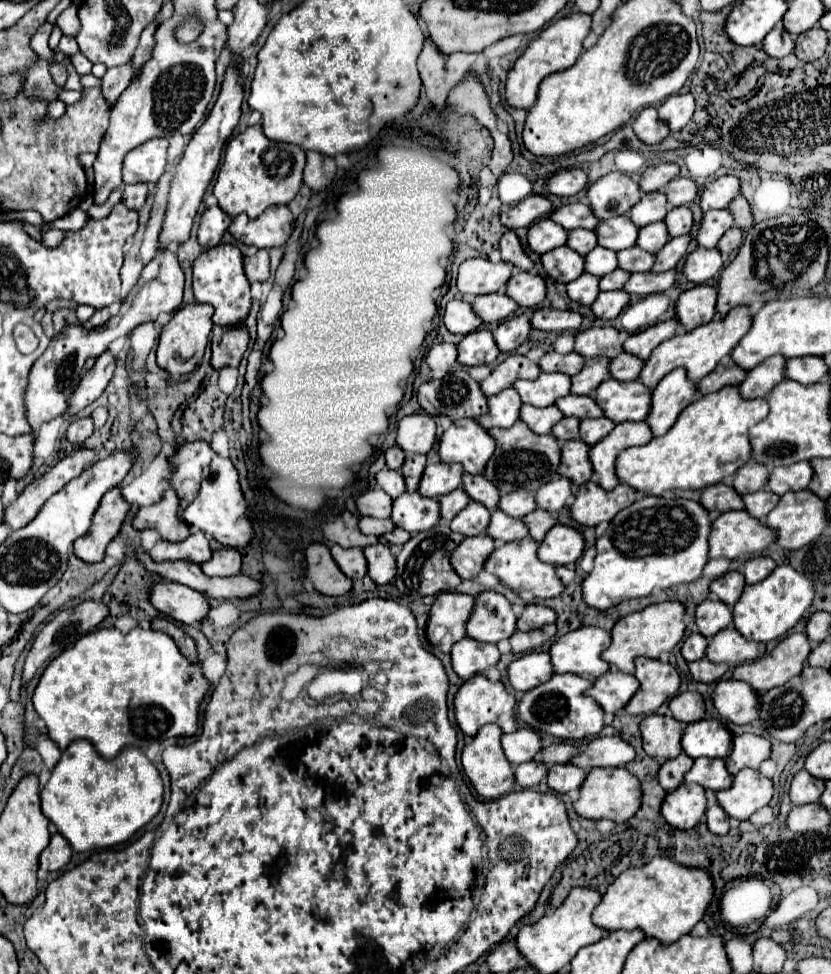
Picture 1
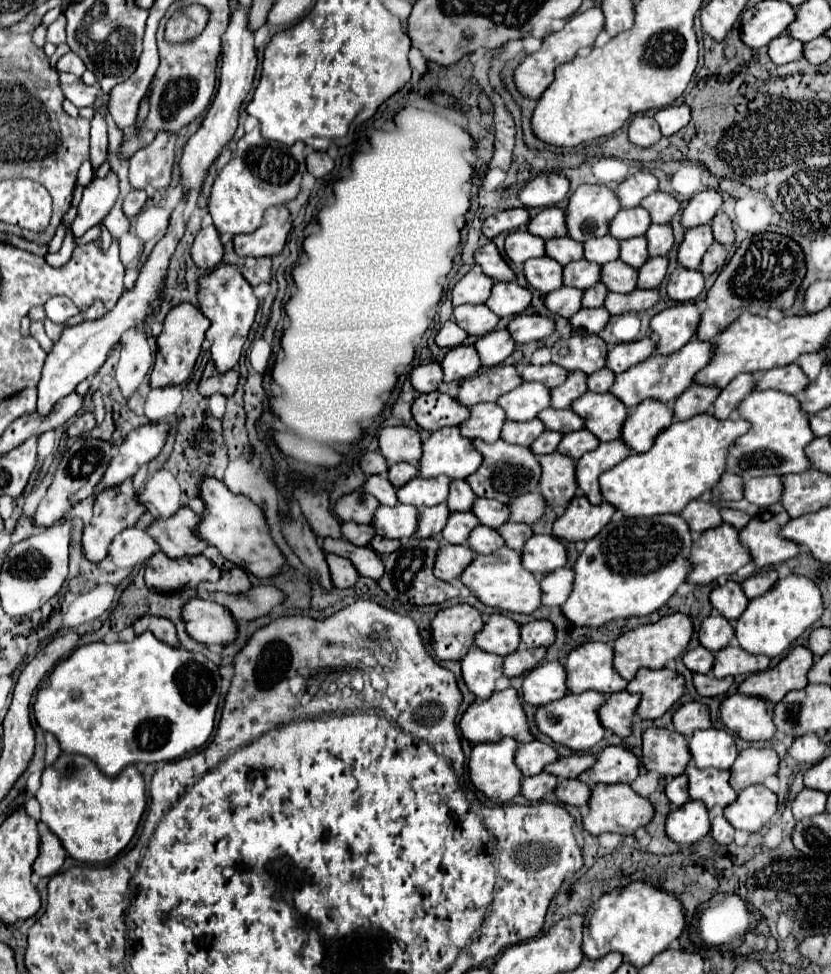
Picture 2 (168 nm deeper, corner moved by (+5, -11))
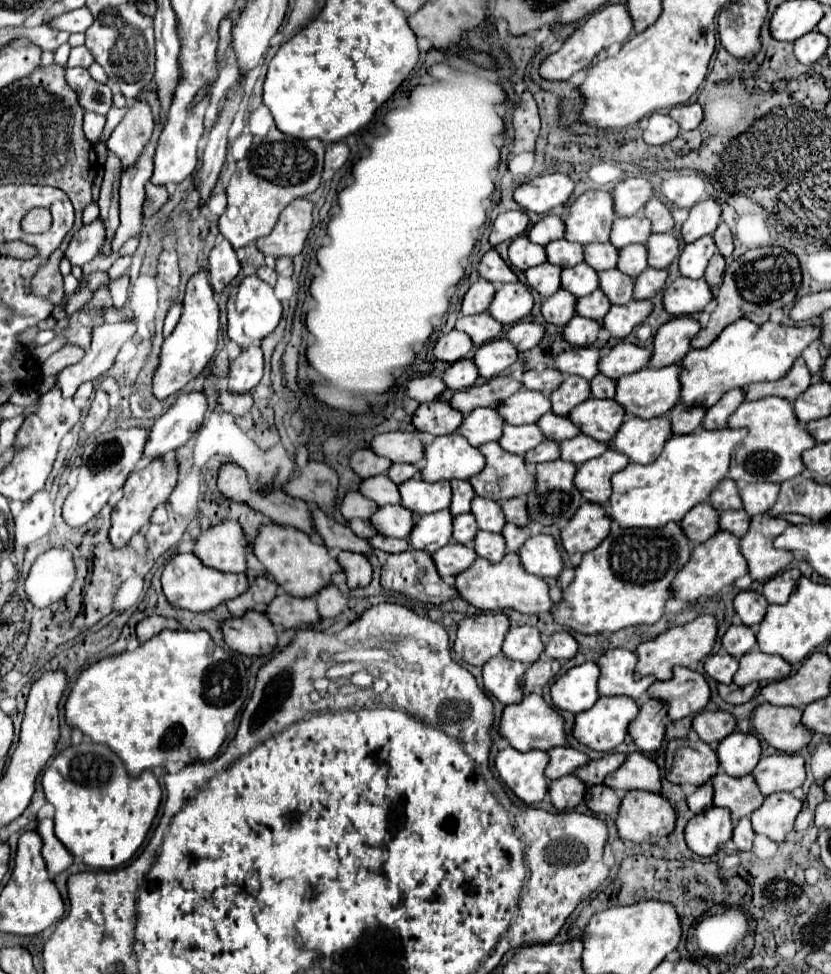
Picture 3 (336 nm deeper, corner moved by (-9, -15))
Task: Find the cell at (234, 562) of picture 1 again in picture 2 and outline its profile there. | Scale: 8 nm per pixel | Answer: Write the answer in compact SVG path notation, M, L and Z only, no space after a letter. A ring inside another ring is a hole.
M234 567L222 573L218 583L202 583L200 591L224 591L224 593L246 593L252 587L248 573L242 567Z

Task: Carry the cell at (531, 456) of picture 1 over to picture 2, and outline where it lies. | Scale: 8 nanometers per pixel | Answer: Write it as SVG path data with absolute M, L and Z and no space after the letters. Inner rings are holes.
M474 439L472 443L474 443L474 449L478 453L482 453L482 457L484 457L480 469L466 479L478 497L488 497L488 499L506 503L514 495L524 495L524 493L536 491L540 467L538 467L538 459L534 457L534 453L528 447L510 445L502 439L498 439L496 443L484 443L482 439Z

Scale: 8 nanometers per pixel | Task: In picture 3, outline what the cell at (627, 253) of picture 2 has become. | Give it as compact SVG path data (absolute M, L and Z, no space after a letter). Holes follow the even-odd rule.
M628 245L620 249L618 269L630 277L640 275L648 267L648 253L644 245Z

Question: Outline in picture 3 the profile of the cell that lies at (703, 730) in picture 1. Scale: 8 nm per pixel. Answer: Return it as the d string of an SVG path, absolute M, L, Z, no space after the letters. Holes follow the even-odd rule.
M738 733L724 737L716 749L720 769L732 777L744 777L752 773L760 761L760 741L752 733Z

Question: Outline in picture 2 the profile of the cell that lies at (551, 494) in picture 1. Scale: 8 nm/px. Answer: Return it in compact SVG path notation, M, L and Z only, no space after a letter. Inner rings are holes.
M526 493L508 501L506 507L510 509L510 521L532 525L536 519L542 517L546 505L542 503L542 497L538 493Z

